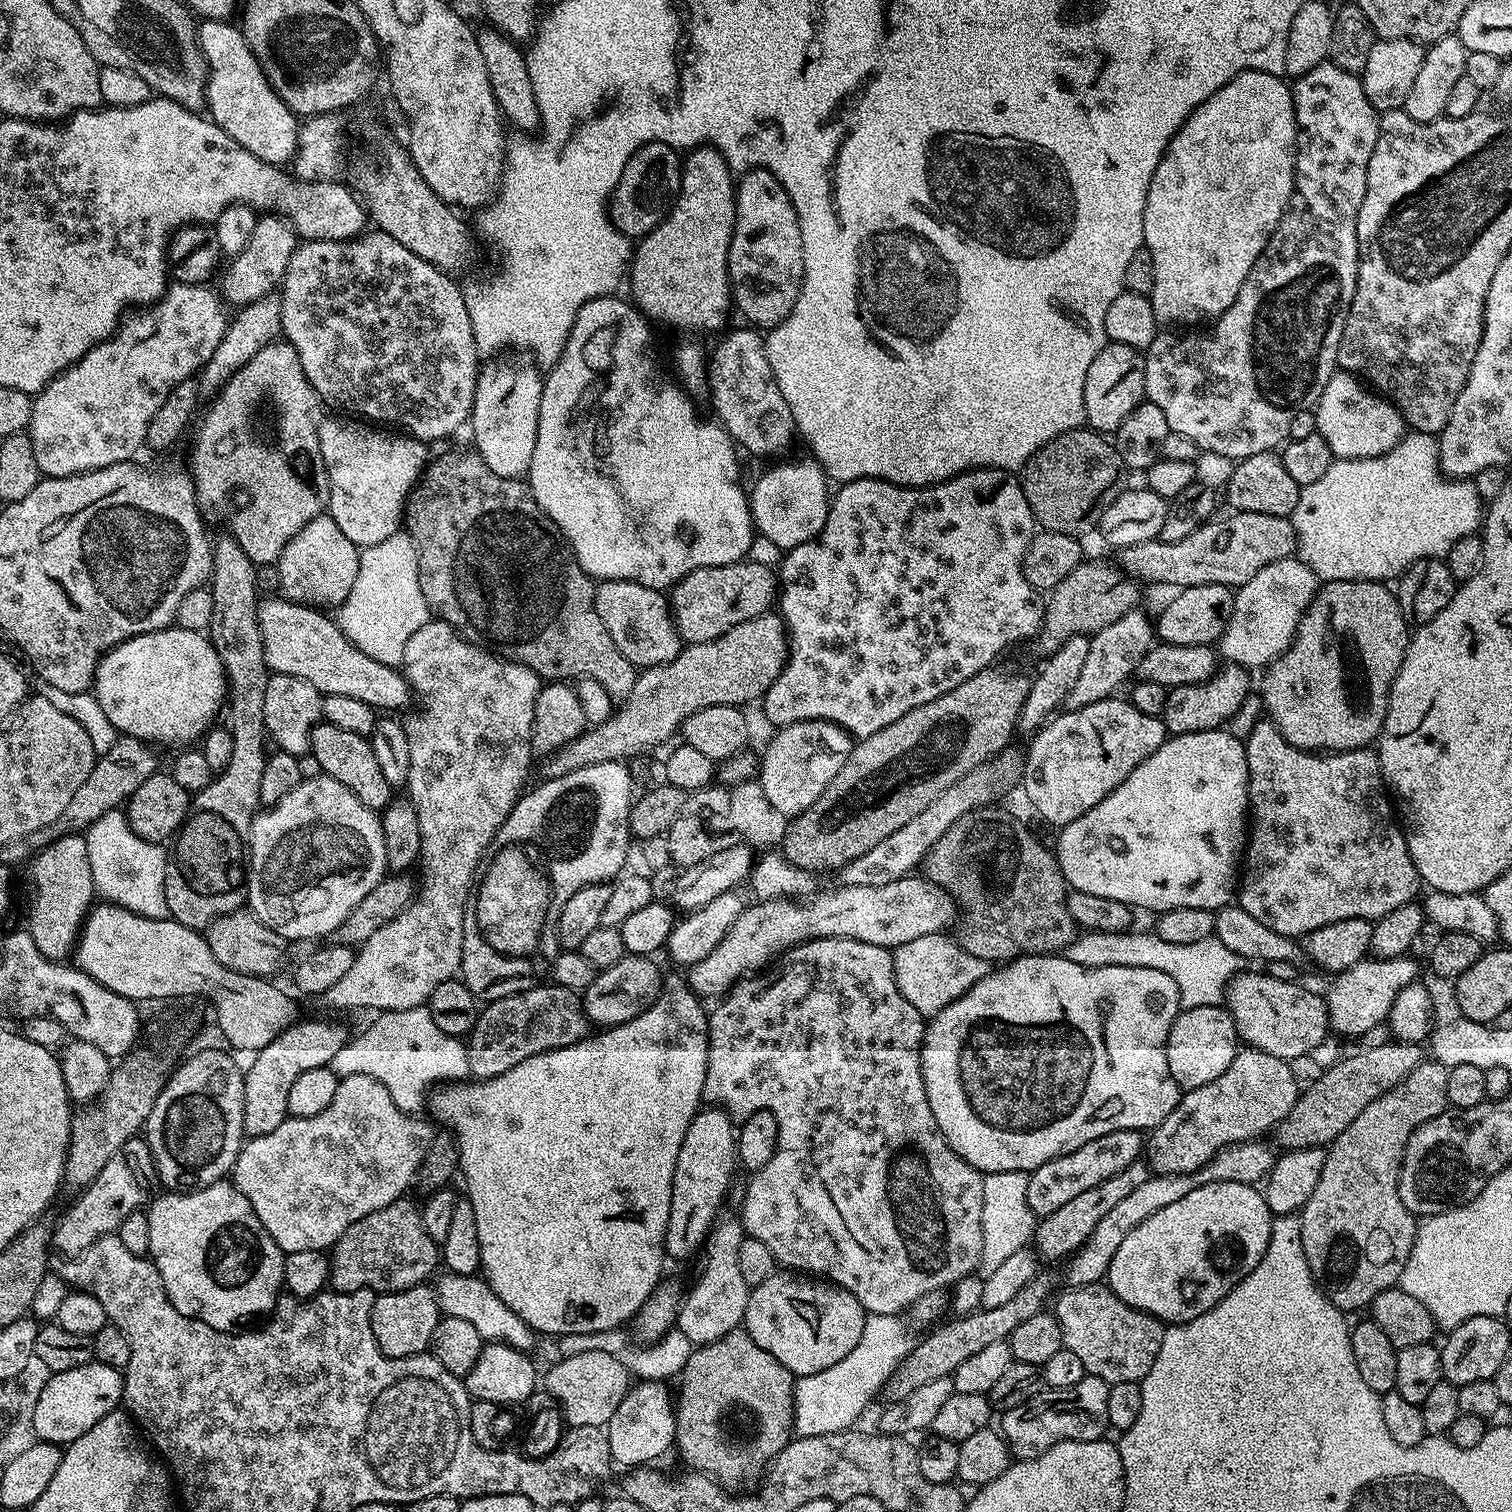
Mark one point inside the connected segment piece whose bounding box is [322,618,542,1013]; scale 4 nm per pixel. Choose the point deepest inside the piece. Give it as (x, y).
(471, 740)

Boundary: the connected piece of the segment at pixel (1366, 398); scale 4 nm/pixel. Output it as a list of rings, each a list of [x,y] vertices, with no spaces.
[[[1338,370],[1326,382],[1326,390],[1322,390],[1320,400],[1314,405],[1316,413],[1316,431],[1326,438],[1326,446],[1330,446],[1333,457],[1342,460],[1357,460],[1358,458],[1374,458],[1391,450],[1395,444],[1404,439],[1406,425],[1400,417],[1400,412],[1392,403],[1377,394],[1371,387],[1365,386],[1351,372]]]

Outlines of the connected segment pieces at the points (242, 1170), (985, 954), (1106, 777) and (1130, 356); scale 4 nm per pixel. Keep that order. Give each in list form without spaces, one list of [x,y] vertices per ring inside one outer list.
[[[350,1074],[341,1079],[338,1090],[334,1090],[334,1099],[322,1114],[314,1114],[314,1118],[294,1116],[270,1130],[270,1134],[245,1139],[230,1173],[231,1183],[246,1194],[250,1206],[254,1206],[254,1214],[258,1214],[258,1222],[266,1226],[270,1238],[286,1254],[302,1250],[324,1252],[358,1218],[382,1210],[382,1206],[401,1199],[411,1184],[413,1187],[434,1135],[433,1125],[420,1118],[394,1106],[394,1098],[390,1098],[390,1090],[382,1082],[366,1074]]]
[[[996,807],[976,808],[955,820],[925,853],[923,875],[945,888],[956,901],[958,919],[954,924],[954,938],[966,954],[974,954],[974,958],[989,962],[1007,962],[1019,956],[1059,953],[1078,935],[1078,926],[1068,909],[1068,892],[1060,864],[1053,849],[1039,844],[1018,817]]]
[[[1116,699],[1099,700],[1090,706],[1061,711],[1031,737],[1028,757],[1024,764],[1022,760],[1022,784],[1024,780],[1024,792],[1033,810],[1046,823],[1063,826],[1074,822],[1074,818],[1082,818],[1086,810],[1094,810],[1106,794],[1113,792],[1125,780],[1134,766],[1146,762],[1146,758],[1164,744],[1166,733],[1161,717],[1142,714],[1142,710],[1135,708],[1129,699]]]
[[[1113,344],[1098,350],[1098,358],[1086,370],[1084,387],[1084,419],[1087,427],[1101,434],[1112,434],[1138,405],[1145,403],[1146,370],[1141,349]]]

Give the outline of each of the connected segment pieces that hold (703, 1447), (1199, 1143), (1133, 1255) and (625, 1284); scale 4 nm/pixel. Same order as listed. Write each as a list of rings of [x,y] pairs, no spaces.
[[[737,1330],[709,1344],[693,1347],[678,1383],[675,1447],[680,1448],[680,1456],[689,1469],[711,1476],[729,1490],[744,1490],[755,1485],[763,1477],[768,1462],[793,1439],[793,1374],[778,1362],[778,1358],[766,1354],[748,1332]]]
[[[1241,1047],[1234,1062],[1226,1066],[1223,1074],[1218,1074],[1214,1082],[1206,1082],[1206,1086],[1187,1089],[1181,1095],[1178,1106],[1174,1106],[1174,1110],[1166,1114],[1166,1118],[1157,1128],[1151,1129],[1146,1140],[1146,1163],[1149,1169],[1157,1176],[1190,1174],[1212,1160],[1218,1150],[1231,1144],[1241,1144],[1243,1140],[1263,1137],[1263,1132],[1271,1133],[1282,1122],[1282,1118],[1286,1118],[1286,1114],[1294,1110],[1294,1102],[1302,1091],[1301,1085],[1296,1085],[1292,1068],[1289,1061],[1274,1058],[1274,1054],[1266,1054],[1257,1048]]]
[[[1210,1182],[1206,1186],[1198,1186],[1198,1190],[1190,1190],[1190,1194],[1186,1194],[1186,1198],[1181,1198],[1178,1202],[1173,1202],[1171,1206],[1165,1206],[1163,1210],[1158,1210],[1158,1214],[1150,1214],[1150,1218],[1146,1218],[1146,1222],[1134,1226],[1134,1230],[1130,1230],[1130,1234],[1126,1234],[1126,1238],[1122,1238],[1122,1246],[1118,1246],[1118,1254],[1114,1254],[1114,1262],[1110,1262],[1108,1267],[1107,1286],[1114,1294],[1118,1294],[1118,1298],[1122,1302],[1126,1302],[1126,1306],[1137,1308],[1139,1312],[1148,1312],[1152,1316],[1158,1317],[1165,1325],[1185,1324],[1196,1320],[1198,1314],[1206,1314],[1206,1310],[1210,1310],[1215,1304],[1222,1302],[1222,1298],[1226,1298],[1226,1294],[1230,1294],[1233,1286],[1243,1276],[1248,1276],[1250,1270],[1254,1270],[1254,1266],[1258,1266],[1258,1262],[1262,1262],[1262,1254],[1266,1254],[1270,1242],[1273,1219],[1270,1206],[1266,1206],[1266,1198],[1259,1187],[1242,1182]]]
[[[687,983],[672,984],[669,988],[668,985],[661,987],[659,998],[646,1010],[642,1010],[642,1014],[638,1014],[638,1018],[630,1018],[630,1022],[614,1024],[611,1028],[597,1031],[597,1036],[595,1034],[589,1035],[587,1038],[578,1041],[578,1043],[565,1048],[534,1054],[534,1058],[526,1058],[526,1062],[518,1062],[518,1066],[506,1070],[506,1074],[498,1074],[489,1080],[476,1080],[475,1082],[448,1082],[437,1087],[429,1095],[426,1108],[427,1111],[432,1111],[433,1117],[431,1116],[431,1119],[437,1125],[440,1123],[452,1128],[448,1130],[454,1137],[456,1148],[460,1152],[458,1172],[461,1177],[464,1175],[464,1184],[468,1187],[466,1198],[474,1206],[474,1222],[478,1222],[478,1246],[480,1247],[480,1267],[483,1279],[487,1280],[489,1286],[494,1290],[494,1294],[498,1294],[498,1298],[502,1298],[502,1302],[506,1302],[506,1306],[510,1306],[510,1310],[514,1310],[514,1314],[518,1314],[518,1318],[522,1318],[522,1322],[526,1322],[532,1327],[533,1332],[537,1334],[545,1332],[548,1336],[559,1338],[566,1334],[594,1334],[595,1332],[615,1332],[623,1329],[635,1316],[636,1311],[642,1306],[642,1302],[646,1302],[646,1298],[650,1298],[650,1294],[660,1284],[662,1277],[665,1275],[664,1260],[666,1261],[666,1253],[664,1251],[664,1239],[666,1238],[666,1222],[670,1222],[670,1194],[674,1182],[674,1166],[678,1162],[678,1150],[682,1150],[682,1138],[686,1138],[686,1130],[690,1126],[690,1122],[695,1118],[696,1113],[700,1111],[704,1100],[704,1083],[706,1082],[706,1070],[708,1069],[709,1013],[706,1008],[704,1012],[704,1008],[700,1004],[703,1004],[701,997],[697,996],[688,987]]]

